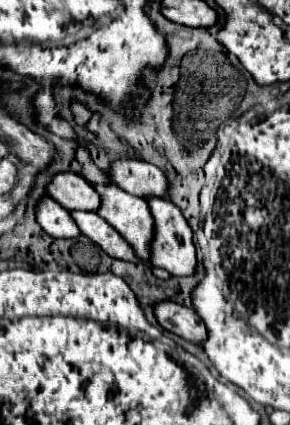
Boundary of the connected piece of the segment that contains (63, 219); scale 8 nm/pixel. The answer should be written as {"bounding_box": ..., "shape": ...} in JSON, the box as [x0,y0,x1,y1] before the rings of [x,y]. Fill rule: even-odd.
{"bounding_box":[37,197,81,239],"shape":[[[45,197],[37,207],[37,221],[39,225],[51,235],[59,239],[73,239],[81,235],[75,219],[69,211],[65,211],[59,203],[55,203],[51,197]]]}

